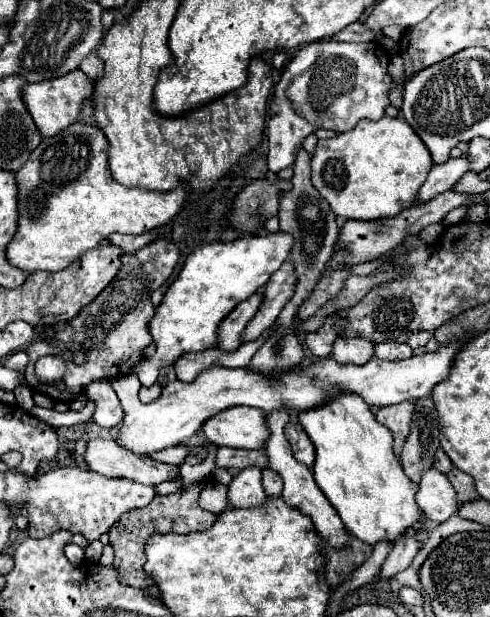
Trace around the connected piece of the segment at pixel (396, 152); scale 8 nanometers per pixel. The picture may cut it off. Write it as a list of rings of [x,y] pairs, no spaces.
[[[382,116],[376,122],[360,120],[350,132],[342,132],[328,140],[318,140],[316,154],[312,158],[312,184],[316,186],[320,196],[328,200],[336,216],[350,220],[378,220],[386,216],[396,216],[404,208],[414,206],[416,194],[426,180],[432,164],[434,162],[430,160],[430,152],[426,152],[422,140],[414,136],[410,124],[406,124],[402,118]]]

